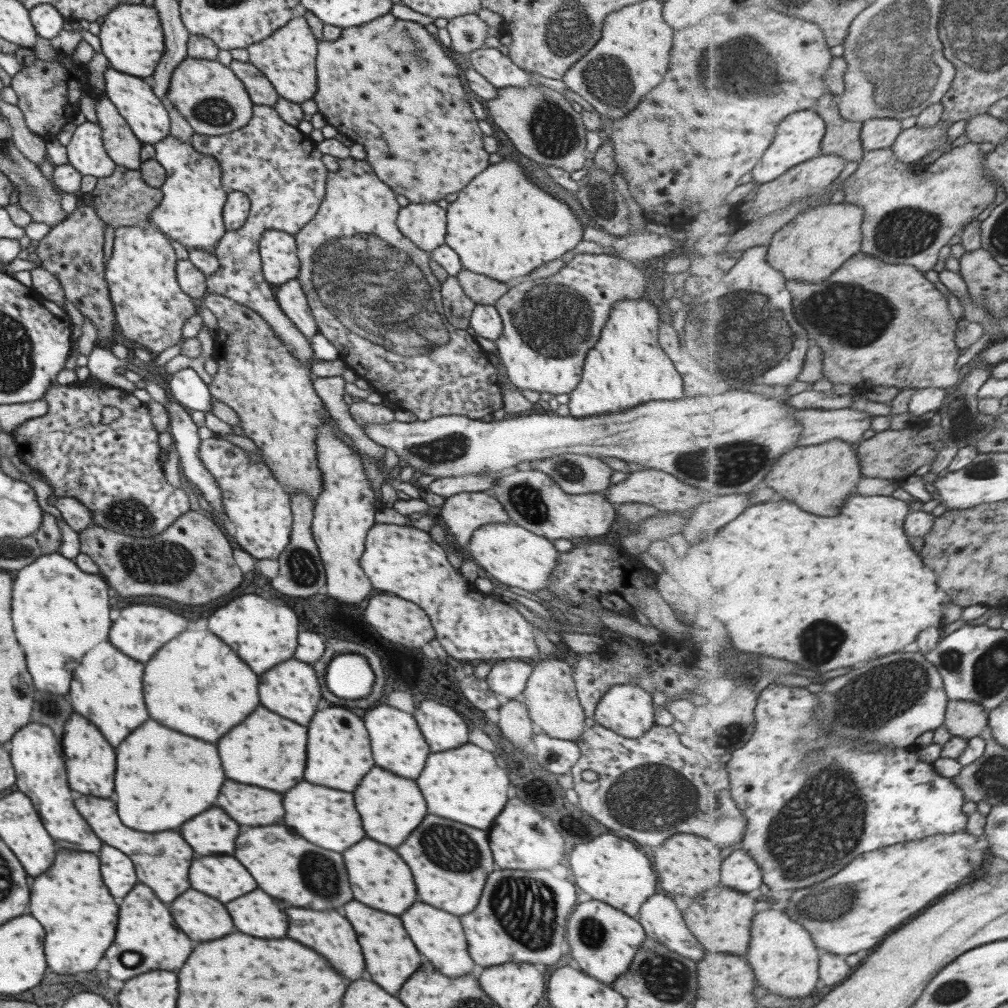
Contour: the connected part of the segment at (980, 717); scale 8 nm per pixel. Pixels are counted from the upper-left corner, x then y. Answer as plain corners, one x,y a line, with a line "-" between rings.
949,700
944,725
953,736
971,739
988,732
989,720
990,712
979,703

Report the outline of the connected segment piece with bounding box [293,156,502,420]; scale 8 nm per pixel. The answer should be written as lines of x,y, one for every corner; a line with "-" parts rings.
352,157
337,159
337,170
328,172
324,188
325,196
320,202
313,218
303,225
294,235
296,255
299,261
298,275
296,279
304,292
311,315
315,320
318,332
320,332
338,352
338,358
345,366
354,372
357,377
363,378
371,385
371,389
377,392
391,408
402,409
403,412
412,412
416,420
427,420
434,416
461,415
470,419
480,419
485,414
502,407
499,383
495,377
496,369
487,361
487,354
463,329
453,328
443,317
442,304
440,302
440,282
430,271
428,262
429,254
417,248
409,239
399,232
396,225
396,216
400,209
395,199
396,194
381,180
375,177
370,166
365,160
355,160

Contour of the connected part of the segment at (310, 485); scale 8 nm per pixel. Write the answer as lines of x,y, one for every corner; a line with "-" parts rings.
215,293
207,295
203,299
203,305
217,319
212,336
211,357
218,364
218,370
208,384
210,395
235,412
240,422
237,432
247,437
262,452
261,460
269,467
272,475
289,490
288,493
293,488
305,491
314,502
322,487
321,470
316,461
316,434
319,425
333,422
326,420
327,412
312,387
314,377
309,368
300,364
259,314
246,306

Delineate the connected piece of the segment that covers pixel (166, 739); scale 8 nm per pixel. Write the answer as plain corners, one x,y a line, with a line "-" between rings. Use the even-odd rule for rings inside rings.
153,720
143,722
139,728
135,728
115,750
115,808
119,814
121,824
127,828
135,828
139,832
161,832
161,830
173,830
181,826
191,816
207,810
213,806
219,788
225,780
223,770
219,766
219,756
213,744
195,740
191,736
183,736
179,732
173,732

